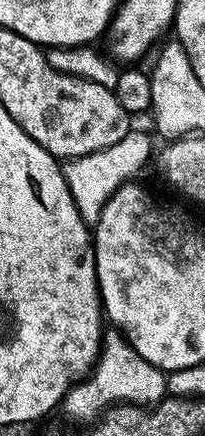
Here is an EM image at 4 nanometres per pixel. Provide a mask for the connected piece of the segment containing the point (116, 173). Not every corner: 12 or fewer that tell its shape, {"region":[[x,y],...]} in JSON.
{"region":[[130,130],[115,146],[64,161],[65,181],[86,224],[154,152]]}

